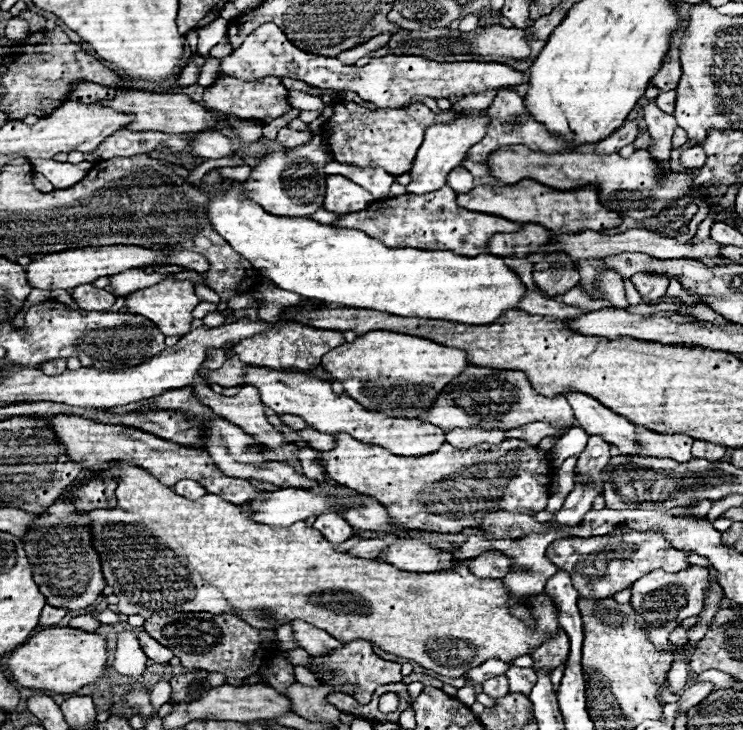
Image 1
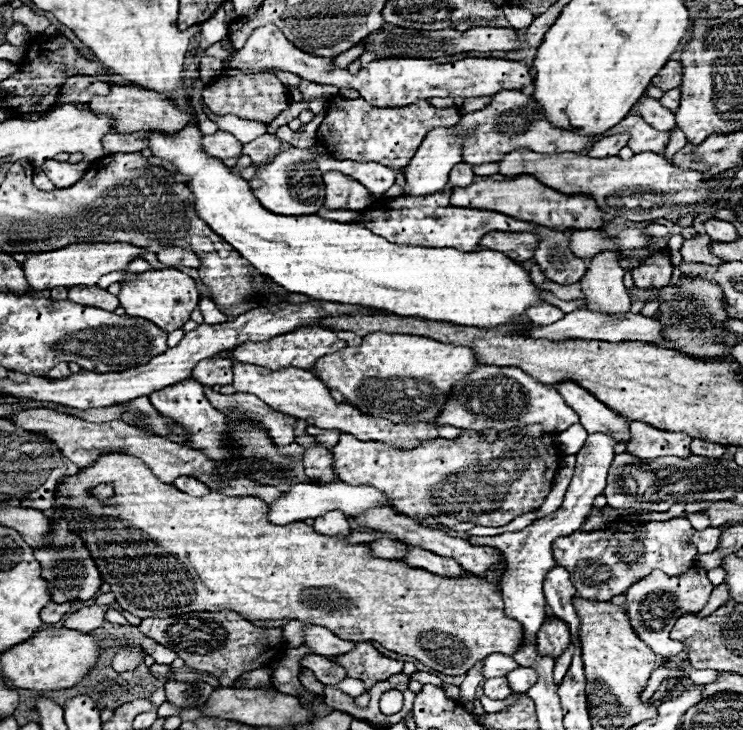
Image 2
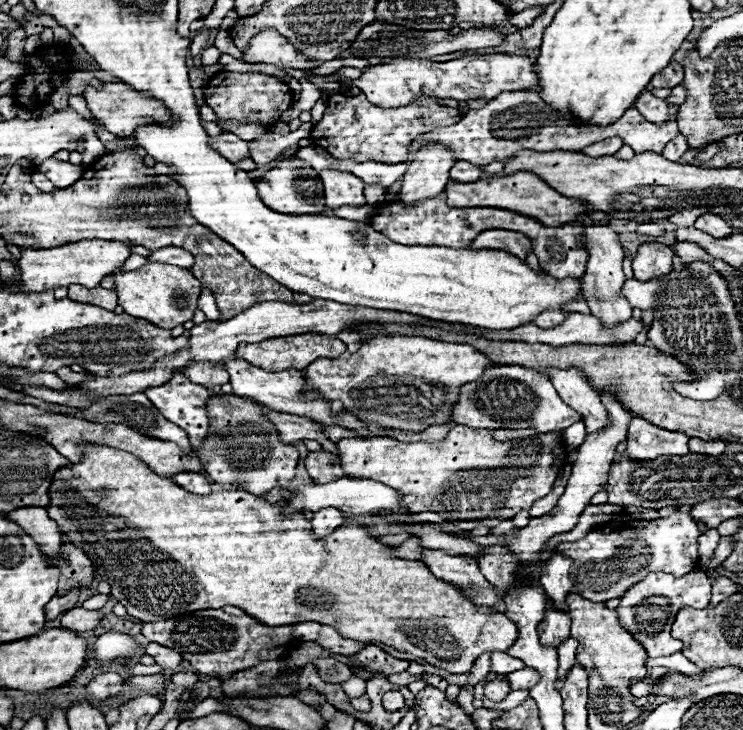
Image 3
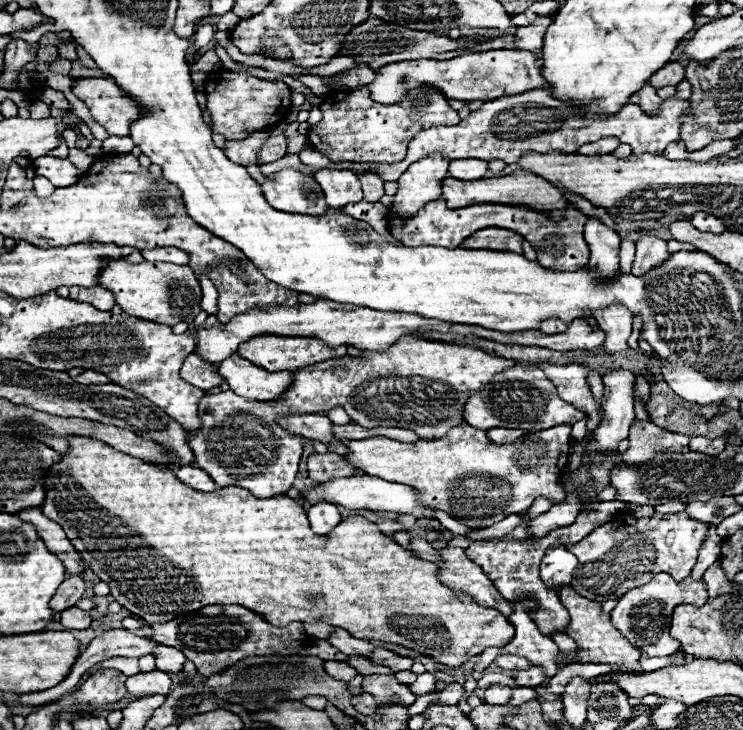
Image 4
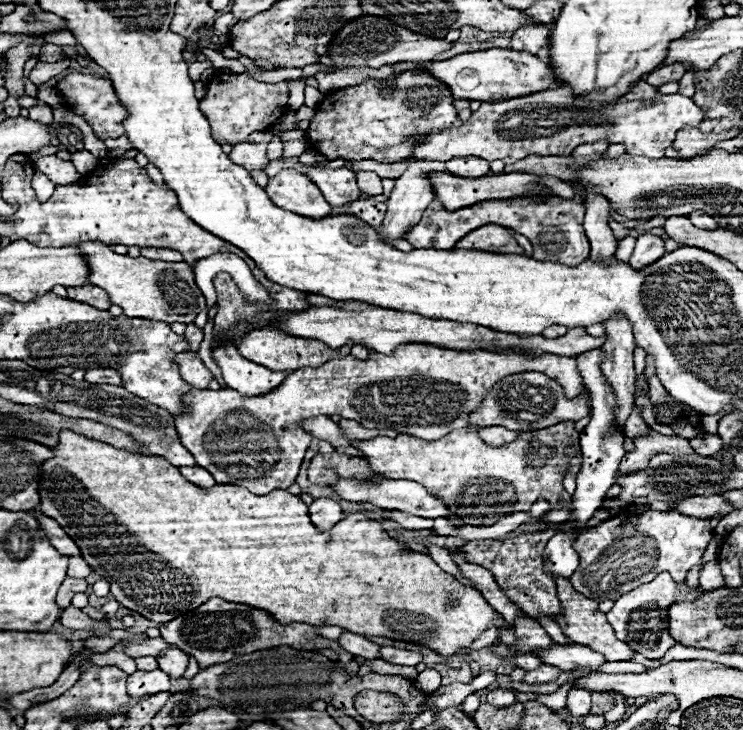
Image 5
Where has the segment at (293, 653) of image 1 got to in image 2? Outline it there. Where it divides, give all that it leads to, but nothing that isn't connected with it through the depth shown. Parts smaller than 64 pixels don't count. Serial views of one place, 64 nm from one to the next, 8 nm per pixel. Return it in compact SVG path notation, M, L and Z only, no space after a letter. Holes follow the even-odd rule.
M316 654L304 656L302 666L312 670L322 684L338 684L346 678L346 670L340 664L332 662L330 658L324 658L324 656L316 656Z

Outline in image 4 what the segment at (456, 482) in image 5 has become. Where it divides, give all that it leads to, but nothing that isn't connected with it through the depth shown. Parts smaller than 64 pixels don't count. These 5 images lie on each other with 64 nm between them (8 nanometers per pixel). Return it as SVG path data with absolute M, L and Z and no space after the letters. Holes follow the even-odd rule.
M456 426L440 440L416 440L416 442L400 442L390 440L386 436L366 438L366 440L346 440L350 454L346 460L364 474L372 474L384 480L408 484L420 490L422 502L436 508L450 512L456 518L486 518L486 516L510 516L520 514L530 508L530 504L538 496L550 498L554 504L566 498L566 492L560 490L560 474L564 470L562 460L566 462L566 448L560 448L562 442L562 426L552 426L540 432L528 432L512 444L492 444L484 430L474 426Z

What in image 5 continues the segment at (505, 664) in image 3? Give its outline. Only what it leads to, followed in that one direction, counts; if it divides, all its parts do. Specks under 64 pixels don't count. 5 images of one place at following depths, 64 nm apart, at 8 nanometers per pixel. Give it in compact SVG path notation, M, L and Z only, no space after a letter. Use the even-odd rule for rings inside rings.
M524 654L524 656L514 656L512 664L514 664L514 666L520 666L520 668L524 668L524 670L534 670L534 668L538 668L538 666L542 664L542 660L536 658L536 656Z

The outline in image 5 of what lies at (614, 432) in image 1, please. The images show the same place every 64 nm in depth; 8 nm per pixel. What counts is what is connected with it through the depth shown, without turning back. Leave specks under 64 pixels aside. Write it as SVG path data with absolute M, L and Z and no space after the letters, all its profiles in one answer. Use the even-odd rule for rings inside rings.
M402 344L390 356L370 350L366 360L346 356L346 358L332 358L324 366L318 366L316 370L312 368L296 370L288 374L276 390L260 396L242 396L232 388L220 388L220 390L192 388L182 396L184 410L174 414L174 426L182 446L196 458L198 466L208 470L216 478L216 484L236 484L248 488L254 494L266 494L274 488L288 488L296 480L302 458L312 442L312 434L302 428L302 422L306 418L340 414L342 418L356 420L370 430L388 428L388 430L396 430L398 434L410 434L428 440L442 438L452 430L472 426L468 422L468 416L480 408L480 402L484 402L488 390L492 390L492 386L500 382L500 378L528 370L540 370L550 378L558 380L564 386L566 396L570 398L582 390L582 378L576 368L576 358L570 356L566 358L554 354L532 356L524 352L498 354L488 350L458 352L430 344Z

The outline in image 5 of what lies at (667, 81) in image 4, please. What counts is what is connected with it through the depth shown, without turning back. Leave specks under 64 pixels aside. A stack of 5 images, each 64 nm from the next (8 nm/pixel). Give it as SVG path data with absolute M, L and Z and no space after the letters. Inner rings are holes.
M672 64L672 66L662 66L662 68L656 68L652 70L648 76L646 76L646 82L652 84L654 88L662 86L662 84L668 84L668 82L678 82L682 76L684 76L686 68L682 64Z

